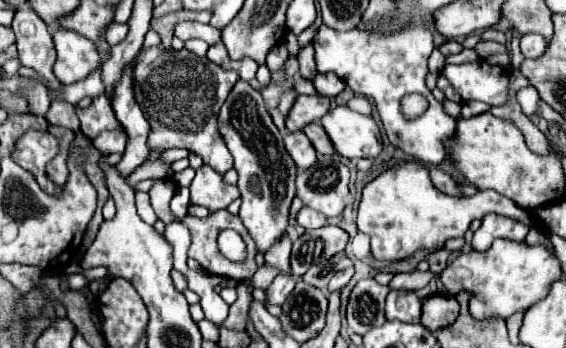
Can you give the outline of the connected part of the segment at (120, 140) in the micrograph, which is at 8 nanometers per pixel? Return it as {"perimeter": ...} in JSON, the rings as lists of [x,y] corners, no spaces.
{"perimeter":[[[102,131],[94,139],[94,147],[100,153],[124,153],[126,133],[124,131]]]}

